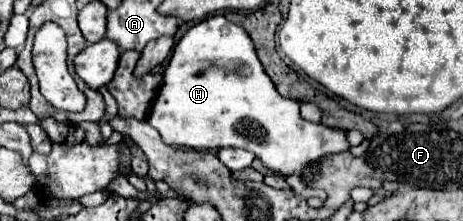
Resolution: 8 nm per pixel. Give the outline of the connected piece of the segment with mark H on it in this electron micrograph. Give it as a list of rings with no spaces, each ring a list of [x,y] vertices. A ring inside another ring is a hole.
[[[211,16],[191,26],[177,42],[173,56],[163,72],[163,82],[157,90],[157,98],[153,100],[151,110],[147,114],[147,122],[153,128],[157,128],[165,144],[173,148],[245,148],[253,152],[269,170],[279,172],[283,176],[301,176],[305,166],[319,160],[321,156],[349,150],[345,132],[327,128],[323,124],[305,122],[299,116],[299,104],[295,100],[283,98],[275,90],[271,78],[265,74],[249,34],[241,26],[229,22],[225,16]]]

